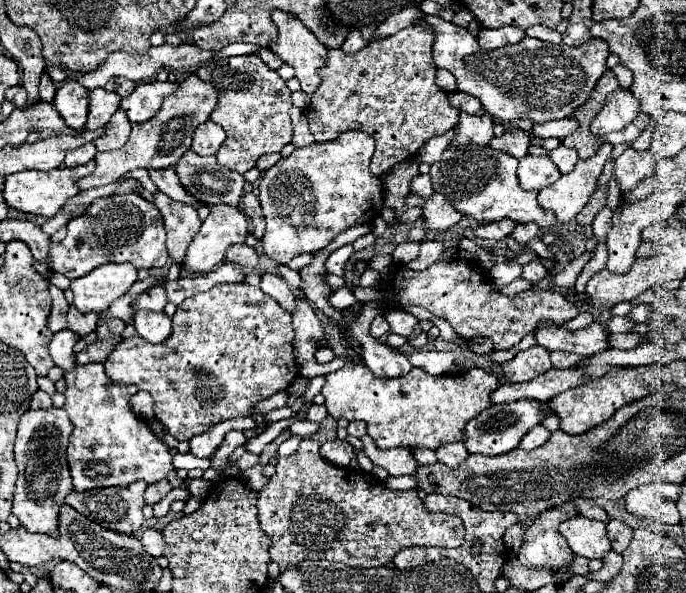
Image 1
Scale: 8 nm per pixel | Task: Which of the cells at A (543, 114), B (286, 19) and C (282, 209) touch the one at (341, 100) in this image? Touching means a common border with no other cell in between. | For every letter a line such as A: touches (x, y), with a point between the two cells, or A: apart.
A: touches (433, 41)
B: touches (318, 72)
C: touches (362, 131)

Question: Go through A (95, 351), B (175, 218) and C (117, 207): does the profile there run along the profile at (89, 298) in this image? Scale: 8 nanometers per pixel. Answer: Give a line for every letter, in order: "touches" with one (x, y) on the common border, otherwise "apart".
A: apart
B: apart
C: touches (104, 264)

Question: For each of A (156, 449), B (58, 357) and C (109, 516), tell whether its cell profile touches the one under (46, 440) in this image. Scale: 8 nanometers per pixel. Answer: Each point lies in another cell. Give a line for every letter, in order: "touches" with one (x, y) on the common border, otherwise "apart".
A: touches (67, 445)
B: apart
C: touches (66, 495)

